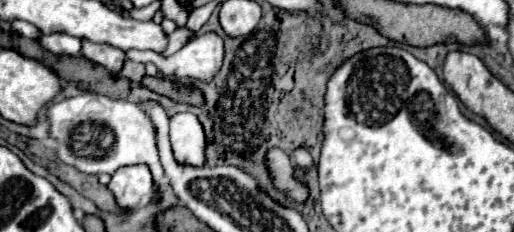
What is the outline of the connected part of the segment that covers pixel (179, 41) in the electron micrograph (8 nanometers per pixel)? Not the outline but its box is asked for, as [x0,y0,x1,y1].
[164,27,194,57]

